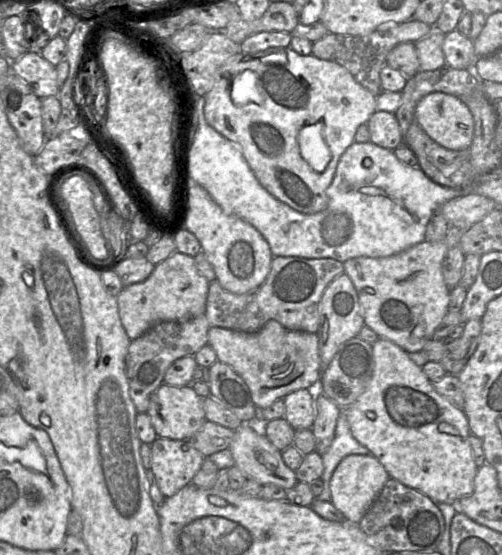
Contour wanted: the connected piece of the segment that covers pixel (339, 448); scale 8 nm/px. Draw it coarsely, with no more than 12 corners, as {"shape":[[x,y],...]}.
{"shape":[[345,410],[337,419],[334,440],[322,454],[323,490],[331,502],[330,480],[351,454],[372,455],[352,435]]}

